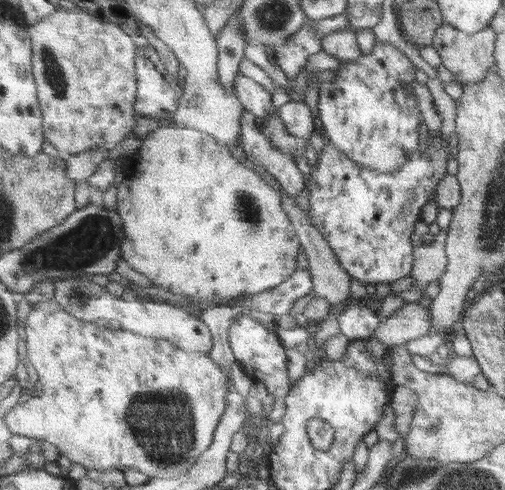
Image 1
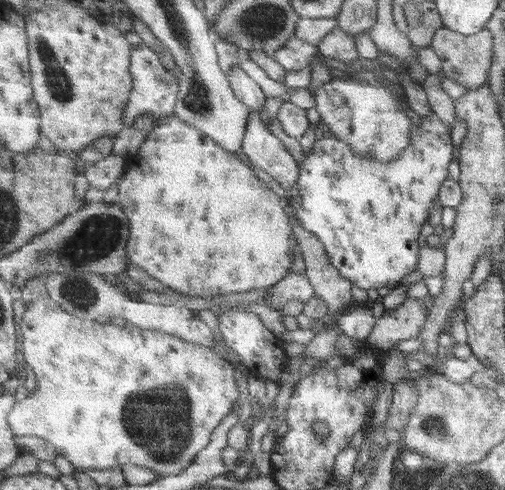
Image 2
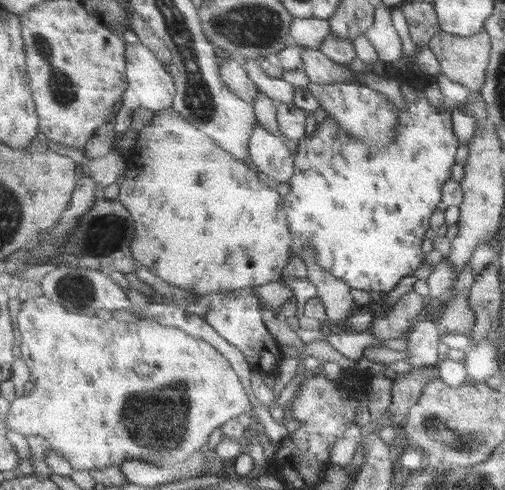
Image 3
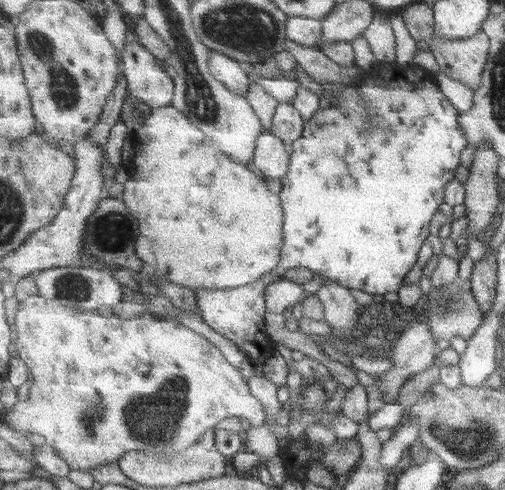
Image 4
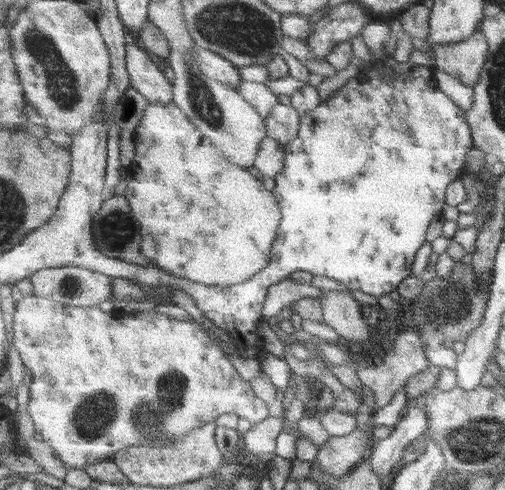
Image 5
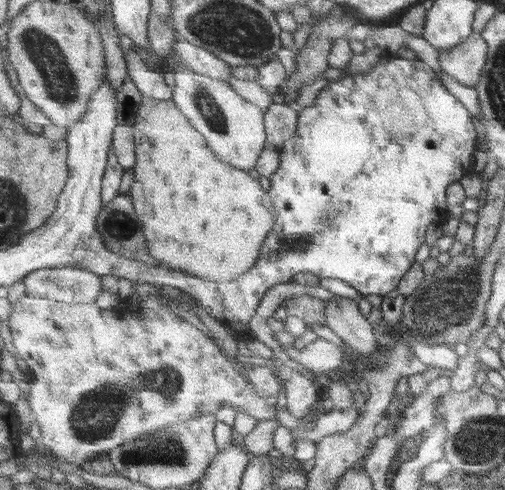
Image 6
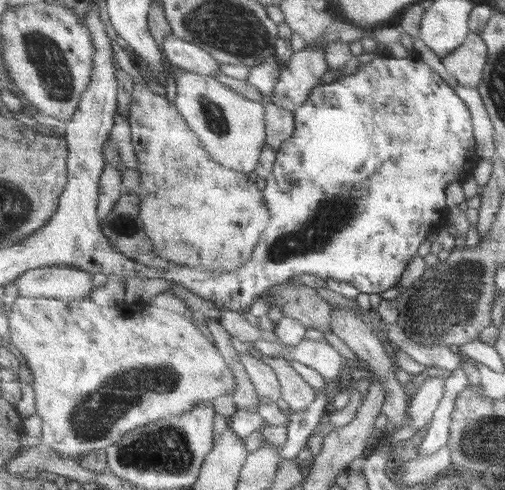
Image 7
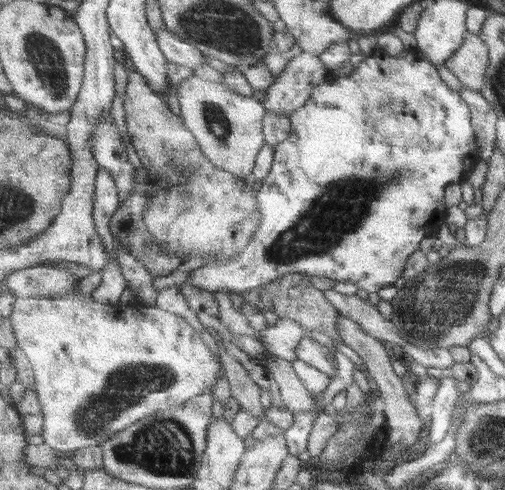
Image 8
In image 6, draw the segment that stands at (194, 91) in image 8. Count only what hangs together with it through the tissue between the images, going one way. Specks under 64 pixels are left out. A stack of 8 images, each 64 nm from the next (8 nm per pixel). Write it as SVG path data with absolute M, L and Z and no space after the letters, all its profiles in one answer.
M173 54L168 57L171 60L169 64L174 68L172 100L186 119L208 140L208 146L222 161L244 171L256 168L256 162L268 141L265 113L235 92L229 82L195 72Z

